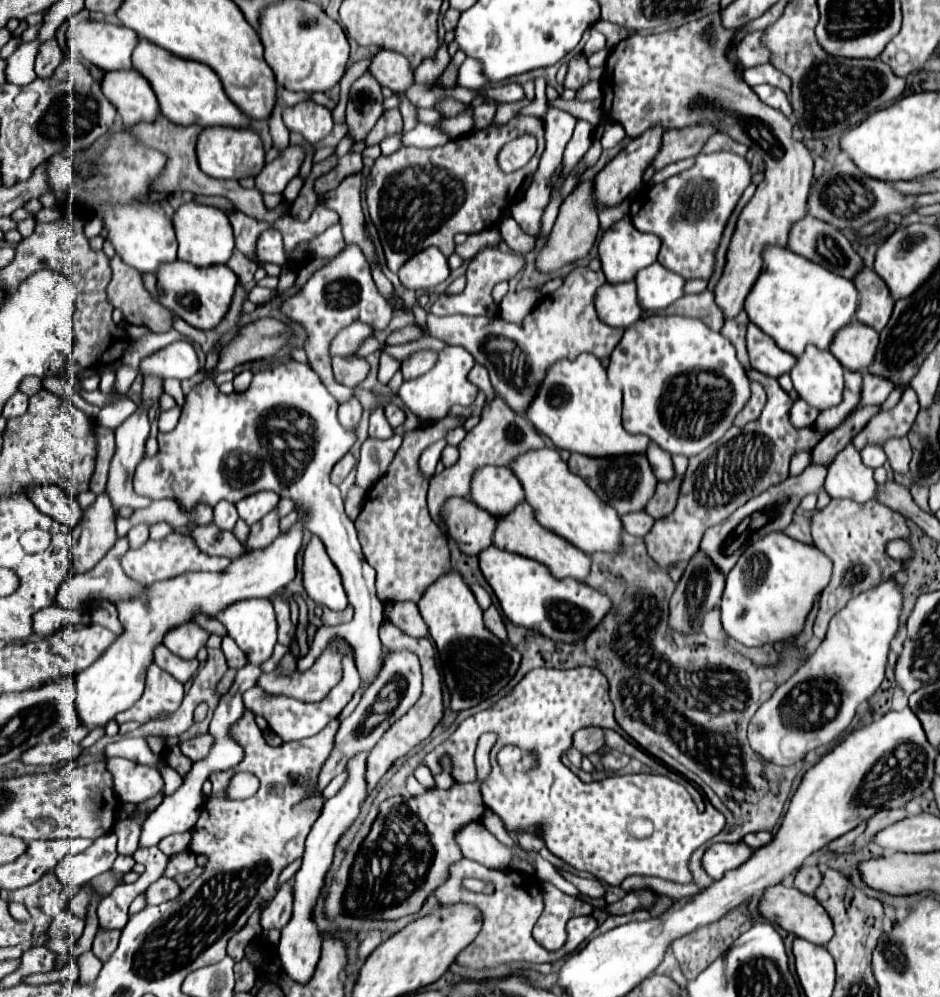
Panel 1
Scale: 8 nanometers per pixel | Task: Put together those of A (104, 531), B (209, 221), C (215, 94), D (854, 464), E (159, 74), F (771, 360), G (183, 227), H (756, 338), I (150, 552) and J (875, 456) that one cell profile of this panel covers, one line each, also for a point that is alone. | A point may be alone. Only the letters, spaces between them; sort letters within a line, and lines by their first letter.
A
B G
C E
D
F H
I
J

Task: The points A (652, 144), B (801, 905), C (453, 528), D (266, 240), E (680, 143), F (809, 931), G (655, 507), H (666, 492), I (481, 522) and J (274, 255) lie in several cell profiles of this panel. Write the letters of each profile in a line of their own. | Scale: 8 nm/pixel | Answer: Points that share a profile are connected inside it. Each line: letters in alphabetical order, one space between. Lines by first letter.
A
B F
C I
D J
E
G H

